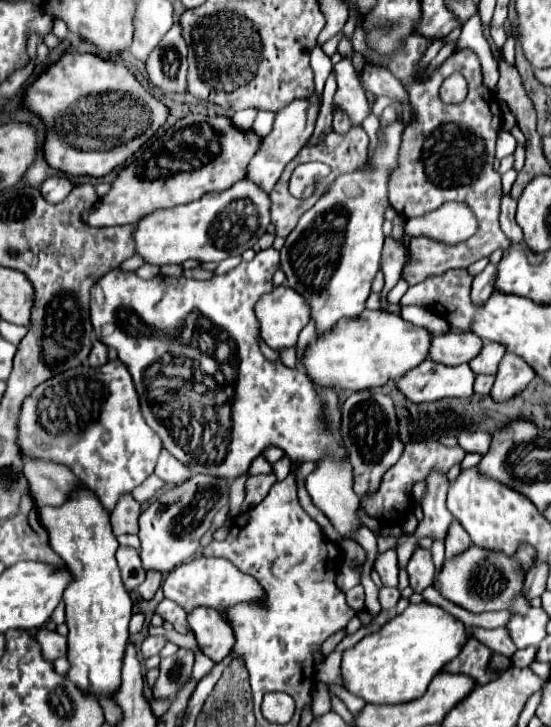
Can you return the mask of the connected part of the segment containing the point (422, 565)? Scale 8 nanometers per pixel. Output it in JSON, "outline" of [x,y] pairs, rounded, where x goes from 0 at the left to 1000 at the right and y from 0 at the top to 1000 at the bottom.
{"outline":[[[757,752],[739,774],[739,788],[742,788],[742,802],[753,816],[764,816],[771,807],[779,807],[786,802],[786,791],[789,791],[782,758]]]}

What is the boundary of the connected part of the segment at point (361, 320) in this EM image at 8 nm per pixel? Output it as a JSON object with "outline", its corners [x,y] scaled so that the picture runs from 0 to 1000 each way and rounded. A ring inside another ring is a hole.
{"outline":[[[662,425],[652,436],[619,439],[590,461],[564,469],[550,491],[546,508],[564,521],[568,532],[615,532],[633,538],[691,532],[710,521],[724,521],[757,505],[779,486],[782,464],[771,453],[739,444],[728,433],[706,428]]]}

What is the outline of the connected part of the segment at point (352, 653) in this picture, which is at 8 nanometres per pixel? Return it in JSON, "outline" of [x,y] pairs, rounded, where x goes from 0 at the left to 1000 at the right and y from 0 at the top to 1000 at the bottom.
{"outline":[[[782,829],[742,832],[735,843],[717,846],[684,871],[659,876],[644,890],[623,898],[623,945],[677,970],[750,964],[775,950],[775,942],[800,917],[837,898],[844,882],[844,860],[819,843]]]}

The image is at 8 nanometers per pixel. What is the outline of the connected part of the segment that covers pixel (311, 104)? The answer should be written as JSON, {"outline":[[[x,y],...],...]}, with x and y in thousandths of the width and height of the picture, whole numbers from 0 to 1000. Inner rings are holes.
{"outline":[[[564,131],[561,136],[539,136],[528,144],[521,144],[517,150],[510,150],[499,158],[499,169],[492,183],[474,191],[474,202],[466,205],[466,210],[459,213],[459,219],[452,221],[448,230],[448,246],[466,252],[477,263],[492,263],[492,257],[503,252],[503,246],[510,243],[517,227],[550,205],[550,199],[561,194],[561,188],[568,186],[572,177],[572,164],[575,164],[575,153],[579,153],[579,139],[572,131]]]}

